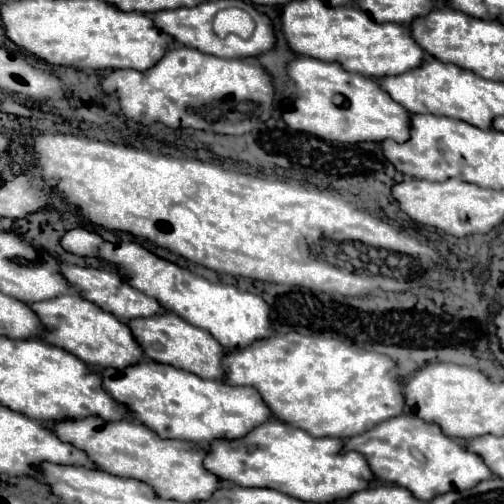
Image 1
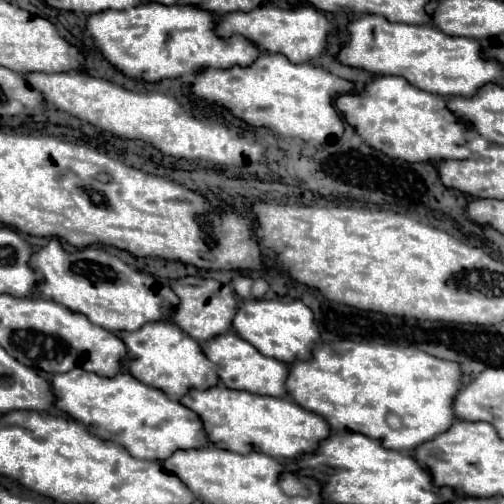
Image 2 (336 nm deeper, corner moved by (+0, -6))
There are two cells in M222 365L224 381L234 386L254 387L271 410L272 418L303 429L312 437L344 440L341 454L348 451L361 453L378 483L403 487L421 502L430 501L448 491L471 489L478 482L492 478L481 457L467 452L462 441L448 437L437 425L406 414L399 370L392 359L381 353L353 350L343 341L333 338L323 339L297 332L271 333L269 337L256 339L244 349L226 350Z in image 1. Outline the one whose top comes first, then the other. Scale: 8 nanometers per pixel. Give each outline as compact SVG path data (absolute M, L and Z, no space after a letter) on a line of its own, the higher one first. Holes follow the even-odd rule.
M297 332L271 333L269 337L256 339L244 349L226 350L222 365L225 382L254 387L271 410L272 418L303 429L312 437L346 440L369 431L385 419L406 414L396 363L381 353L353 350L337 339L300 335Z
M409 414L385 419L369 431L344 440L340 452L348 451L357 451L365 457L378 483L403 487L421 502L448 491L471 489L478 482L492 478L481 457L467 452L462 441L448 437L437 425Z

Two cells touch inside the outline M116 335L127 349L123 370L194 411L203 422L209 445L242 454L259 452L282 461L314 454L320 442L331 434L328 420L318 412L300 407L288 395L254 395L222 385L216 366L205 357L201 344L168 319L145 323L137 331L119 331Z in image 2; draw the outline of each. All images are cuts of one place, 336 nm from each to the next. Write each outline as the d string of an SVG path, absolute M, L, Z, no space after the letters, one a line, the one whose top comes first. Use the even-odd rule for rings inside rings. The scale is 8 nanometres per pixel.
M168 319L145 323L137 331L119 331L116 335L127 349L127 355L122 360L123 370L133 375L137 381L163 391L171 399L179 400L181 395L191 389L208 389L220 383L216 366L205 357L201 344L189 335L185 335L184 331L181 331L174 323L170 323Z
M218 383L208 389L191 389L178 401L201 418L209 445L237 453L259 452L280 461L298 459L300 455L314 454L320 442L331 434L328 420L318 412L300 407L288 395L254 395Z

